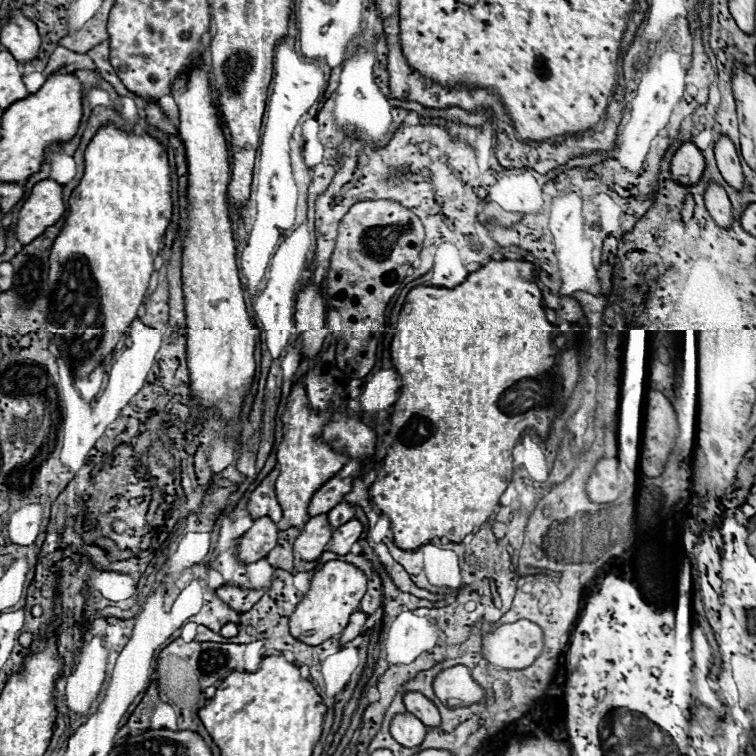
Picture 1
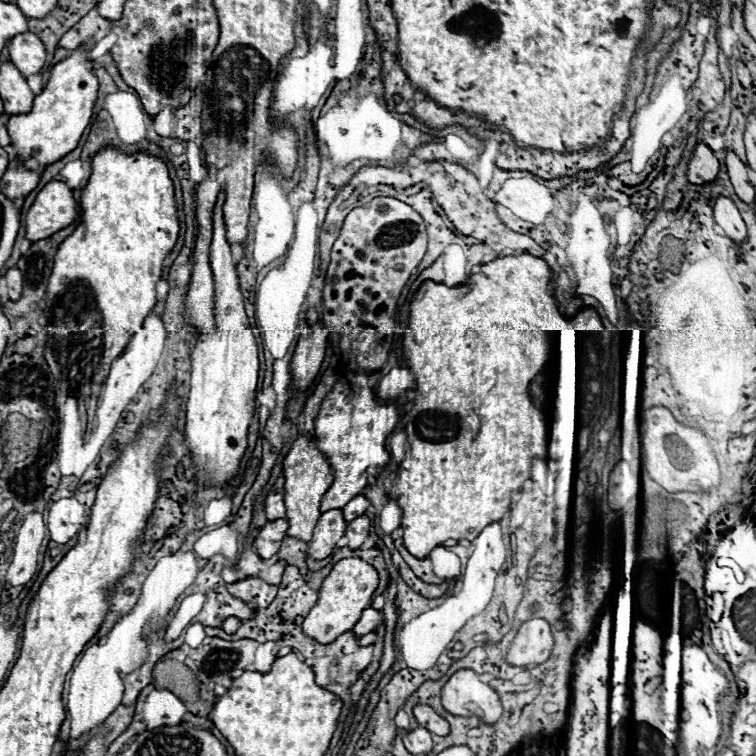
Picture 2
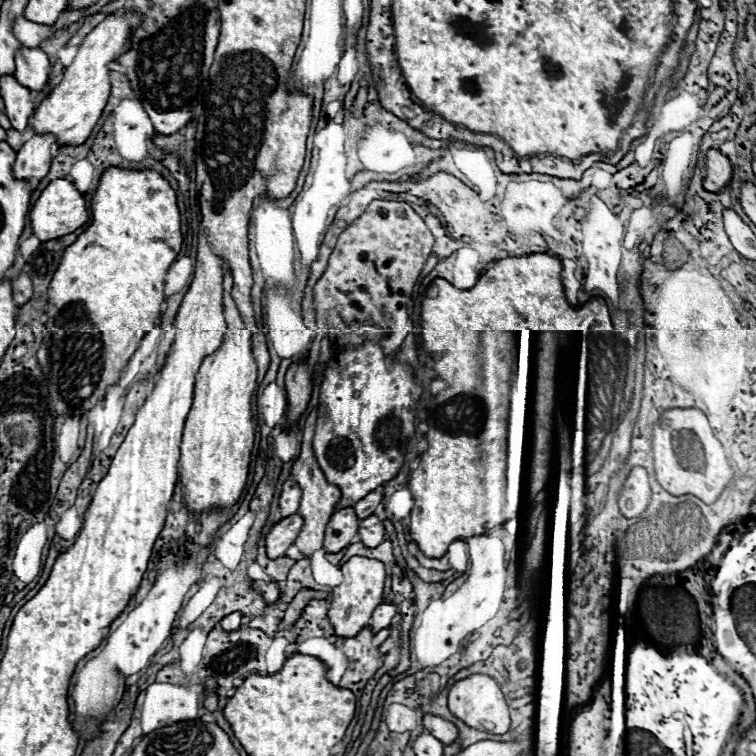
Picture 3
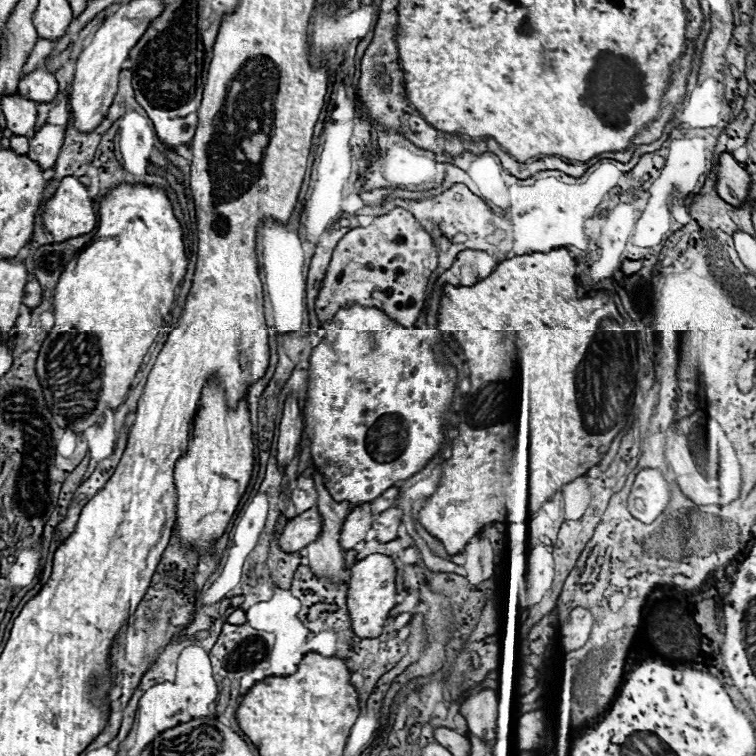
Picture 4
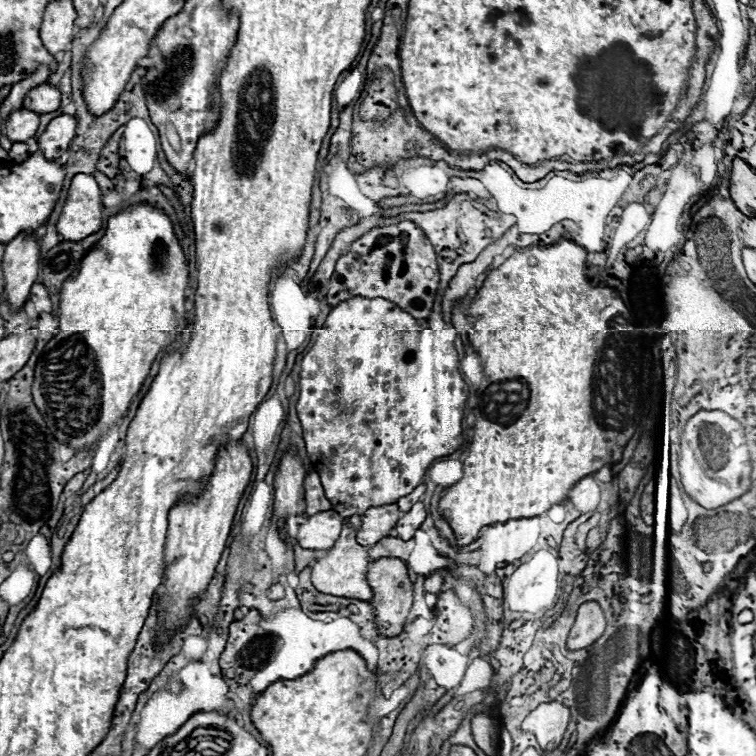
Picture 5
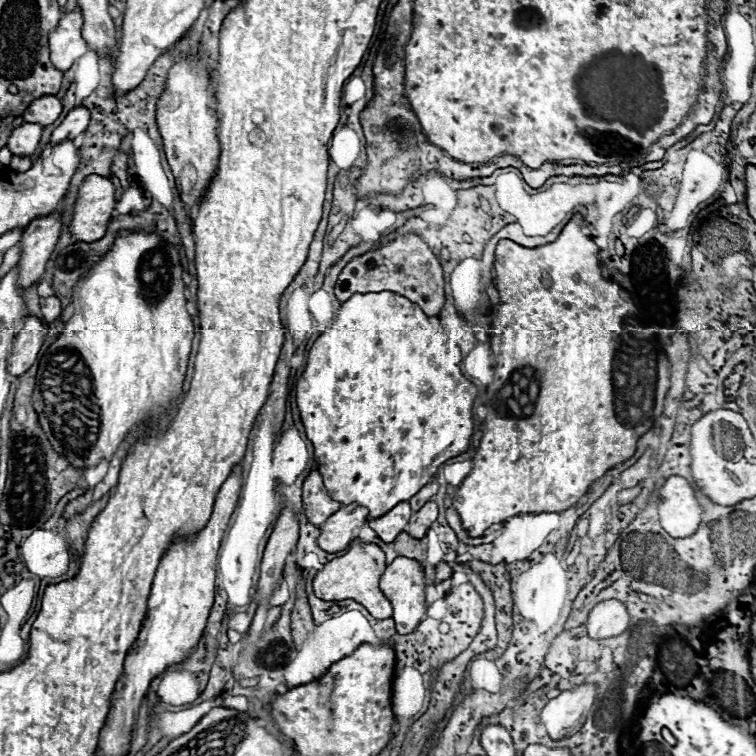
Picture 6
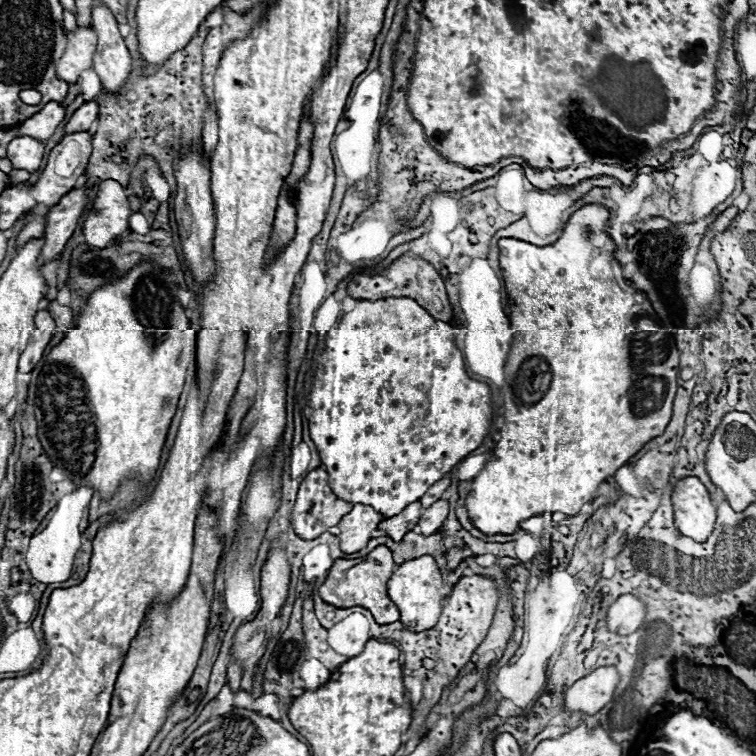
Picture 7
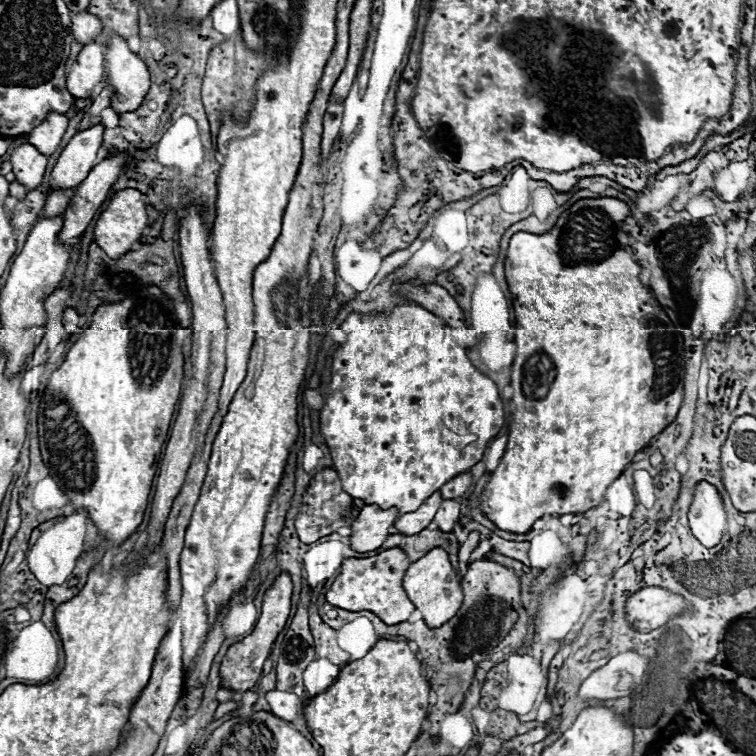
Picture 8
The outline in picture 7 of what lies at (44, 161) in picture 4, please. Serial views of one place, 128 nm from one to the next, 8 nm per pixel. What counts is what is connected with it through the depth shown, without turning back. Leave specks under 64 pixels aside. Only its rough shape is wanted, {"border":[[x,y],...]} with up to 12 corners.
{"border":[[82,104],[64,126],[66,134],[86,132],[98,118],[98,104]]}

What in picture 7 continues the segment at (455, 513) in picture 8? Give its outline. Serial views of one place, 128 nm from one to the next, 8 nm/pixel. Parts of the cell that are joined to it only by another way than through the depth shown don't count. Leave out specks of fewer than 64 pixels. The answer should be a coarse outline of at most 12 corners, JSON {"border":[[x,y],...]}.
{"border":[[438,500],[424,510],[416,528],[430,536],[448,516],[448,502]]}

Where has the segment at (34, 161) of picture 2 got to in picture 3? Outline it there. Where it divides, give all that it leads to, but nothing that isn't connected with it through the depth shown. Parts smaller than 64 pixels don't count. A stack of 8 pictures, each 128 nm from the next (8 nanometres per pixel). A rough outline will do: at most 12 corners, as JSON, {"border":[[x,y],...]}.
{"border":[[106,16],[28,120],[78,146],[96,126],[110,70],[138,16]]}

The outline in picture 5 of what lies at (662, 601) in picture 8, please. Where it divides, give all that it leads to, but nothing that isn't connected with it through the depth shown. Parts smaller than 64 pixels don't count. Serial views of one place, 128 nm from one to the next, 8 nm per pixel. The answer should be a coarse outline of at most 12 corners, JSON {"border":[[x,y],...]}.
{"border":[[596,602],[578,608],[566,646],[580,650],[604,632],[602,608]]}

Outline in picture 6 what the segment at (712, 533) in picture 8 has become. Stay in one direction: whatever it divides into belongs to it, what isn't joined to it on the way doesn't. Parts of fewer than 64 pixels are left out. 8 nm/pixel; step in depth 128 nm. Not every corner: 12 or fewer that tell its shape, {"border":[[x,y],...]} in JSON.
{"border":[[682,476],[658,490],[660,524],[670,536],[698,530],[708,498]]}

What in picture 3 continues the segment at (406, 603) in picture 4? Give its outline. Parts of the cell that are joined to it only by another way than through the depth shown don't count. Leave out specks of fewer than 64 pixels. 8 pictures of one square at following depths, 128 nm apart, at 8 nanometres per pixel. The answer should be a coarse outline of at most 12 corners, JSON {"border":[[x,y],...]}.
{"border":[[380,604],[372,612],[370,628],[378,632],[390,625],[397,606]]}

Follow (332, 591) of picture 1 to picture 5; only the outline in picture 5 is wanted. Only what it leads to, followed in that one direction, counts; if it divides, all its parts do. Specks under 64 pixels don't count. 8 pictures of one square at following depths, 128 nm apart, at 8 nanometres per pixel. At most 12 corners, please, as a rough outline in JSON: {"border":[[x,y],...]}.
{"border":[[400,558],[368,564],[378,636],[398,636],[412,606]]}

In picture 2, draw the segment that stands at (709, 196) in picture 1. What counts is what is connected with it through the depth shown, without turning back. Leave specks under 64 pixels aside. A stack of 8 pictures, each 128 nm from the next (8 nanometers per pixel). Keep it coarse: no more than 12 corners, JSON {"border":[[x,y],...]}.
{"border":[[716,198],[714,220],[734,242],[746,240],[736,204]]}

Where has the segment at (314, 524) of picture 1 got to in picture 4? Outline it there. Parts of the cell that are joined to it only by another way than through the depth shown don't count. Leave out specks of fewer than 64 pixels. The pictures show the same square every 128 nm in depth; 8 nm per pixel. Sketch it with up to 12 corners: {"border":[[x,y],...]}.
{"border":[[360,504],[344,518],[340,546],[354,548],[364,540],[374,516]]}

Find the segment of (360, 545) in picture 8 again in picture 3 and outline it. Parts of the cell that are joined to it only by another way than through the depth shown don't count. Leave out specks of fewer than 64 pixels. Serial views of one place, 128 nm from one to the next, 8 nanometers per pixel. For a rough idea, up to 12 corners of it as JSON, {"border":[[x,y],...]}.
{"border":[[298,514],[282,518],[266,536],[268,558],[280,558],[302,528]]}

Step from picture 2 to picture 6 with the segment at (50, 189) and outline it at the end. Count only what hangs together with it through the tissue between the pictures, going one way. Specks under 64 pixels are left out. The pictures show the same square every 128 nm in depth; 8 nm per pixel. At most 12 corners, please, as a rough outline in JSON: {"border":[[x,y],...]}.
{"border":[[90,174],[78,188],[70,234],[100,240],[116,198],[108,178]]}

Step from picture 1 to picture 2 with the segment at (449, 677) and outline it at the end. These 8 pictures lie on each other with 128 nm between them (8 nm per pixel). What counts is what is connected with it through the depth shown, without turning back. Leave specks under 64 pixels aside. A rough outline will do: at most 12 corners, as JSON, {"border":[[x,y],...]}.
{"border":[[472,670],[442,686],[442,706],[494,724],[498,694]]}

